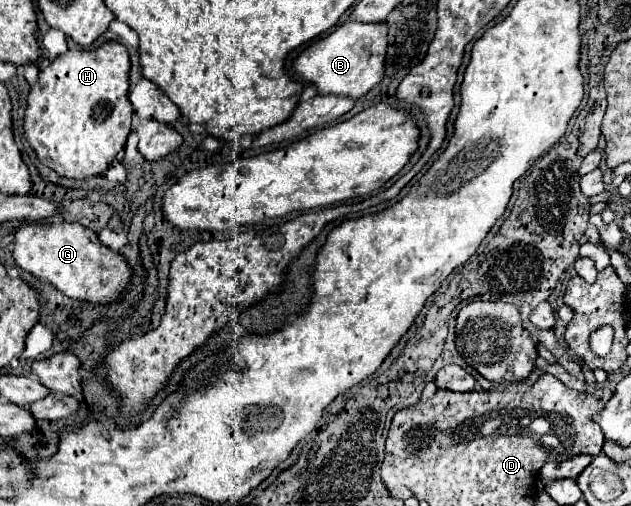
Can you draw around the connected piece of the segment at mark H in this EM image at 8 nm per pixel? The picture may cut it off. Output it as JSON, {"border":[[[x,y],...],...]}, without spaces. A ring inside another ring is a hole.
{"border":[[[107,41],[95,51],[87,51],[87,49],[67,51],[57,59],[53,59],[49,67],[39,71],[39,79],[37,83],[31,85],[27,95],[23,129],[27,141],[31,143],[43,165],[51,167],[59,175],[73,179],[103,175],[103,171],[113,163],[115,155],[123,149],[127,135],[131,133],[133,111],[117,111],[131,105],[131,101],[125,95],[125,73],[127,73],[127,89],[129,89],[129,67],[131,65],[129,65],[127,47],[119,41]]]}

